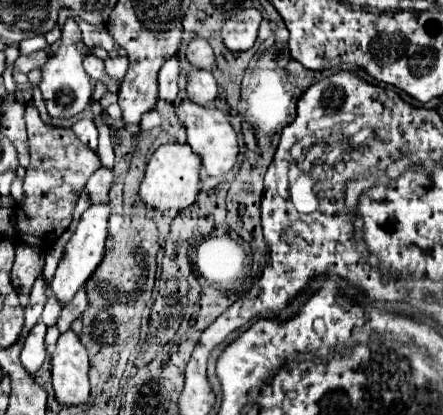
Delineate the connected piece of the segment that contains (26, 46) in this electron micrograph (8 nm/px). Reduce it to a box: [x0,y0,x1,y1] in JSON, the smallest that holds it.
[18,35,48,55]

